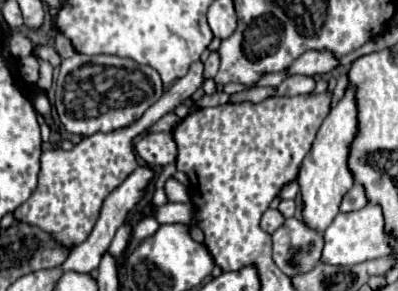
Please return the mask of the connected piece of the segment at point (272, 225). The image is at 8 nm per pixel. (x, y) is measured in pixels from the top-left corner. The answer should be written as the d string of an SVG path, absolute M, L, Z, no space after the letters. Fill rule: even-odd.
M267 209L267 211L263 213L263 217L261 217L261 229L267 231L267 233L273 233L277 227L283 225L283 221L285 221L285 217L283 217L279 211Z

